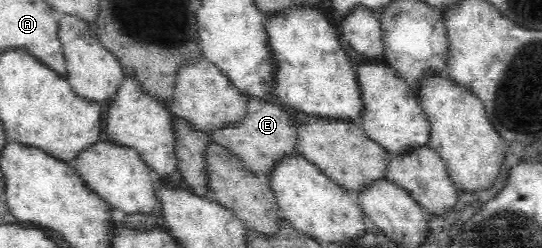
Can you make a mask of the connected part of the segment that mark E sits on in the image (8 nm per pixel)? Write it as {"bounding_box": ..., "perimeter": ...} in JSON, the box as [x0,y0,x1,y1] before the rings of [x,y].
{"bounding_box":[207,97,296,177],"perimeter":[[[248,97],[246,116],[237,123],[228,123],[212,129],[207,135],[212,143],[232,151],[258,176],[265,177],[271,166],[286,153],[296,153],[295,127],[285,107],[272,98]]]}

